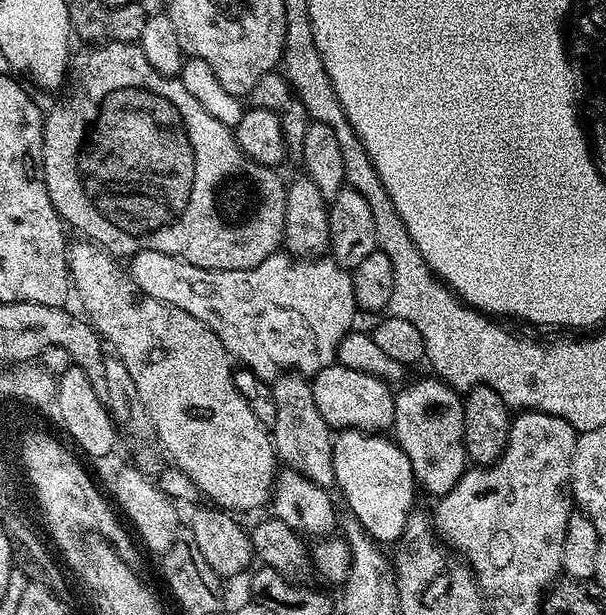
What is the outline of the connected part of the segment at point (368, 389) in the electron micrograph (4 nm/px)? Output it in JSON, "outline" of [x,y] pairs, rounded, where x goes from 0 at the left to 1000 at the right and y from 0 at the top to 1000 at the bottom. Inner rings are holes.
{"outline":[[[553,593],[536,597],[528,608],[517,611],[515,628],[521,665],[528,668],[528,678],[540,694],[558,701],[589,698],[606,704],[637,704],[649,696],[652,637],[645,624],[632,616]]]}

